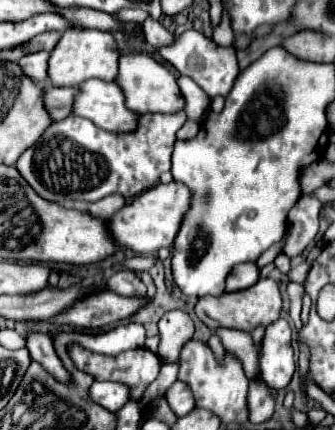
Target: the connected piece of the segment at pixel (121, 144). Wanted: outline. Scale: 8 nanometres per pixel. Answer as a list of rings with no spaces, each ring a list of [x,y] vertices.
[[[185,111],[145,113],[141,114],[135,131],[111,133],[101,131],[89,123],[89,119],[69,115],[45,129],[45,135],[41,135],[37,143],[19,157],[17,171],[37,195],[53,203],[67,199],[97,201],[111,193],[131,199],[153,187],[159,181],[159,175],[171,169],[175,133],[185,119]]]

